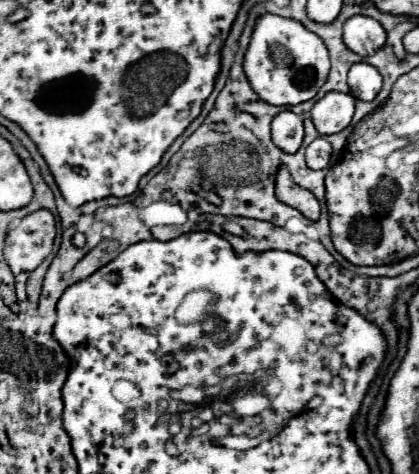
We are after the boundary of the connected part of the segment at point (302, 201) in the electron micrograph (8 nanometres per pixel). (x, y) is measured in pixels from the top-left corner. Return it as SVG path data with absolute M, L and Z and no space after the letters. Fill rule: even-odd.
M284 165L280 167L280 171L276 175L276 197L282 203L298 209L310 221L318 221L320 219L320 203L318 203L318 199L310 191L302 189L300 185L296 185Z

